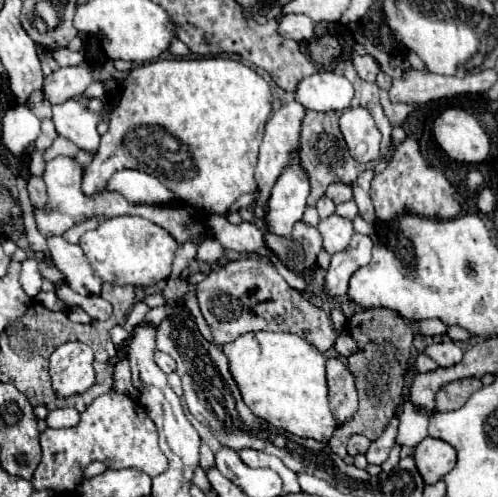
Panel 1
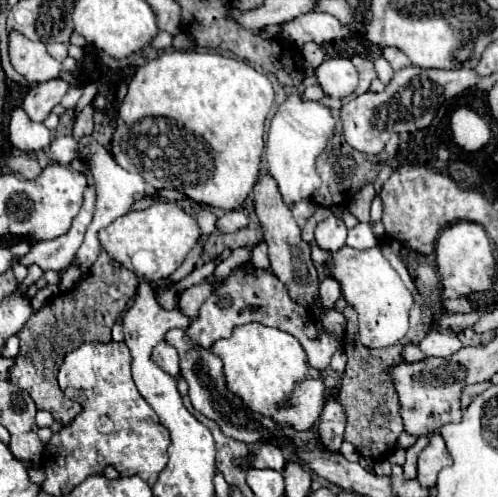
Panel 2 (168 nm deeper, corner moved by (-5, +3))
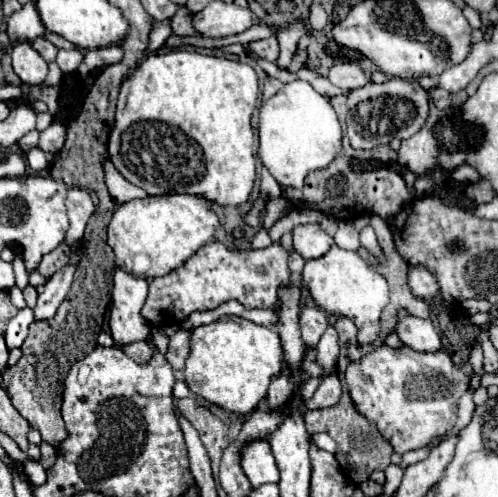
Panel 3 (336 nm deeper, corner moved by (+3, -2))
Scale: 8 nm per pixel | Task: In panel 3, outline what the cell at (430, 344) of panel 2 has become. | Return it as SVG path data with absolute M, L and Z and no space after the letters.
M398 310L396 314L396 334L406 346L420 352L436 352L442 348L440 336L432 320L412 316L410 312L404 310Z

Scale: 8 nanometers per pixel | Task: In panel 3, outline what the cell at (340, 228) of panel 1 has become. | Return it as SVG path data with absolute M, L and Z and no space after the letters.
M302 224L292 230L292 242L294 250L304 258L304 260L314 260L324 256L330 246L334 244L332 236L328 236L320 224Z

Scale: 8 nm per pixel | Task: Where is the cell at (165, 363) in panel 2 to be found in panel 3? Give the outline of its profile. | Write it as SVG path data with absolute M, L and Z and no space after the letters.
M140 340L140 342L132 342L132 344L126 344L126 346L120 346L124 350L126 356L130 356L132 360L136 362L148 362L150 356L152 356L152 350L148 346L148 342Z

